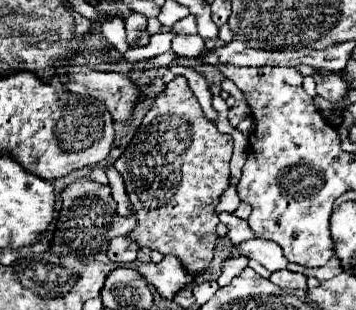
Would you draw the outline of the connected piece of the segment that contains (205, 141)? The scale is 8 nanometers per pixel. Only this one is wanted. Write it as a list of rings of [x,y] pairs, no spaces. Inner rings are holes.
[[[177,75],[171,83],[165,85],[165,91],[155,99],[151,111],[143,117],[143,123],[139,125],[129,147],[115,161],[137,217],[137,227],[129,233],[131,239],[141,247],[157,249],[163,255],[175,255],[189,275],[201,277],[209,267],[215,251],[215,227],[219,223],[215,207],[221,193],[229,187],[231,153],[233,137],[217,131],[217,127],[203,115],[187,79]]]

